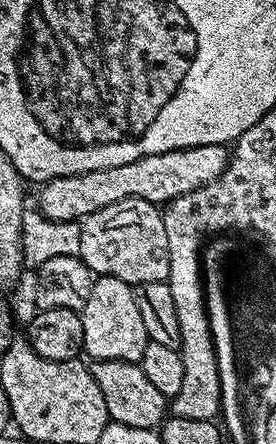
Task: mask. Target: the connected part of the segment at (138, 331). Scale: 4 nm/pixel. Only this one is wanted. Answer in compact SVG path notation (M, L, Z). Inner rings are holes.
M98 276L91 284L89 301L85 301L81 314L85 325L83 351L88 355L88 360L142 364L145 345L149 340L145 321L141 321L141 313L137 310L137 297L132 284L117 277Z

